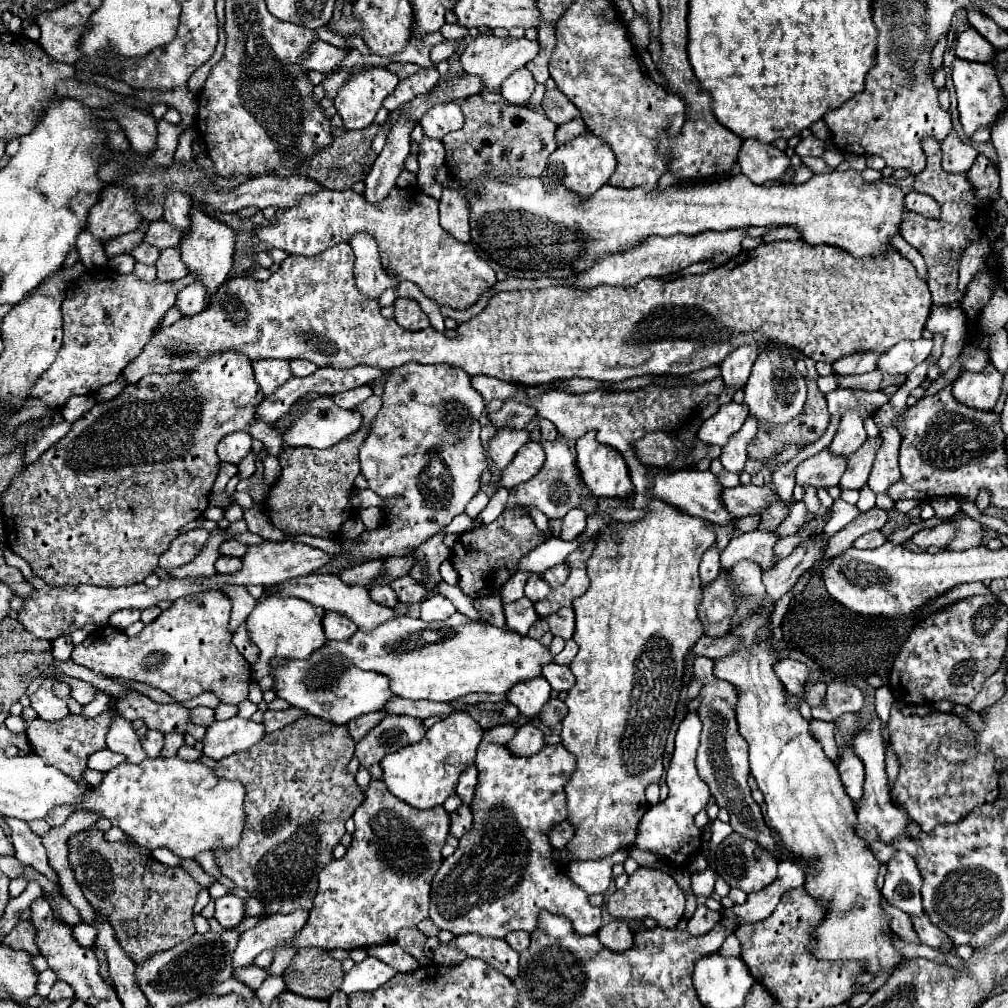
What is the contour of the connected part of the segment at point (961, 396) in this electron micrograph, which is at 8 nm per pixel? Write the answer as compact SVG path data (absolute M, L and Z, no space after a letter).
M989 363L983 371L961 371L953 381L953 395L959 403L973 409L993 409L1001 395L1003 373Z

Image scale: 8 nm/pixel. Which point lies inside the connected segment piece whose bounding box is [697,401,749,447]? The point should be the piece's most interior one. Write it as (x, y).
(717, 430)

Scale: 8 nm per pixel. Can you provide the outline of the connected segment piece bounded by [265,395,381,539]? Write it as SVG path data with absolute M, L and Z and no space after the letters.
M371 395L367 401L363 401L363 405L357 405L355 409L363 413L363 429L347 437L347 441L339 441L339 445L333 445L328 449L289 447L279 455L283 471L279 481L269 491L265 509L271 523L277 529L281 529L287 537L313 535L335 539L341 525L353 517L349 495L359 475L359 445L365 441L367 429L381 409L381 397Z

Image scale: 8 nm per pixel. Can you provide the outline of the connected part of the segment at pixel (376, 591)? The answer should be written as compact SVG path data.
M375 585L375 587L369 589L369 593L371 593L373 601L377 601L381 605L387 605L387 607L395 607L397 601L399 601L395 591L389 585Z

